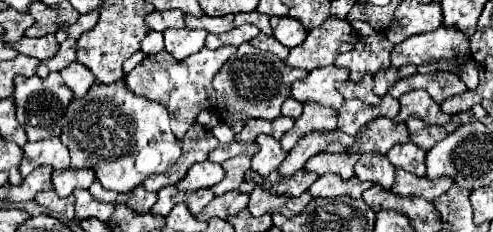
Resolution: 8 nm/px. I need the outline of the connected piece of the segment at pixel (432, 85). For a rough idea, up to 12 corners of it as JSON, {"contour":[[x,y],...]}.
{"contour":[[450,72],[414,74],[398,80],[388,94],[394,98],[426,90],[438,104],[468,90]]}

